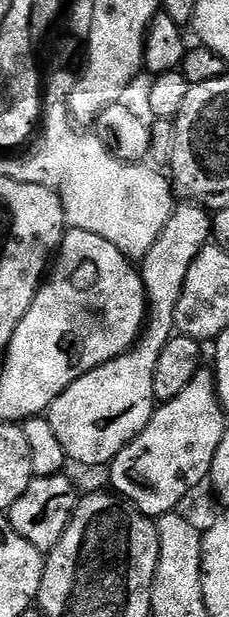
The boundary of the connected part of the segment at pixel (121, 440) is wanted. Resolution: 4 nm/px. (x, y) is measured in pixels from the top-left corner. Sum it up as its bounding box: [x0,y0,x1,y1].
[45,204,213,467]

